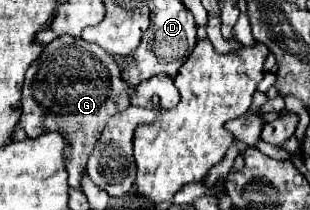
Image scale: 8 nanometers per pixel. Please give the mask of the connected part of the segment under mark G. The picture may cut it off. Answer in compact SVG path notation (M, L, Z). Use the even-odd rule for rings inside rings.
M60 35L48 43L42 57L28 67L22 85L22 115L18 125L28 137L38 137L52 131L68 137L68 145L72 145L72 153L68 153L68 161L64 163L68 169L68 185L80 189L80 179L86 173L86 161L96 145L96 139L100 137L110 115L116 115L120 109L130 105L132 91L134 87L120 79L120 67L112 55L94 43ZM70 61L94 61L94 67L76 67Z

